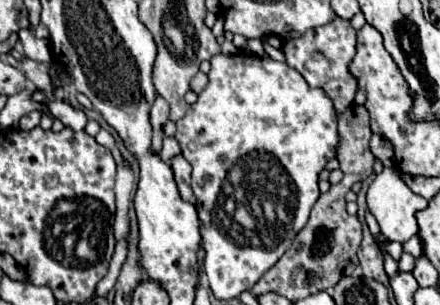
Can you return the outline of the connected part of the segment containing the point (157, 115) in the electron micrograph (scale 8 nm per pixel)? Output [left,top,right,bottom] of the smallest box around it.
[151,96,169,153]

